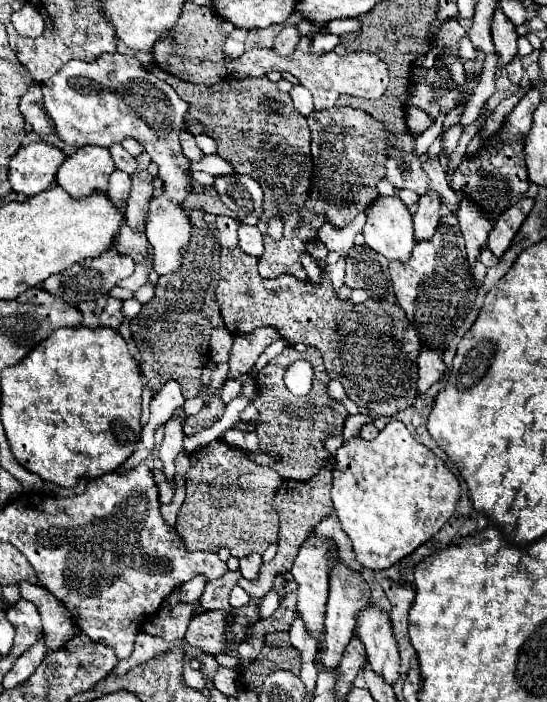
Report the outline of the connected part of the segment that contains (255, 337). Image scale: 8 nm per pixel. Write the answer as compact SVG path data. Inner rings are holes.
M256 328L256 332L246 336L236 336L232 350L230 350L230 372L228 378L238 378L240 374L246 374L258 360L258 356L272 344L280 340L280 334L276 328Z

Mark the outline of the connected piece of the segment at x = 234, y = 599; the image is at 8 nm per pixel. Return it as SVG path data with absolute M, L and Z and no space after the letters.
M234 586L232 592L230 592L230 606L232 608L242 608L242 606L248 606L250 604L250 594L240 588L240 586Z

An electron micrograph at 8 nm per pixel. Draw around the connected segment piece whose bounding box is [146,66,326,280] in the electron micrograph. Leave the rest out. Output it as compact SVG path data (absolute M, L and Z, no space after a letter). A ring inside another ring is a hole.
M158 66L154 68L146 68L150 72L154 72L158 78L162 78L164 82L168 82L170 86L174 86L174 90L178 92L178 96L182 100L186 100L190 104L188 110L188 120L196 118L206 126L206 134L216 138L218 142L218 154L222 158L226 158L234 168L238 168L240 174L248 174L252 178L256 178L260 182L260 186L264 188L264 216L260 218L258 230L264 236L264 254L260 256L258 262L258 270L262 278L276 278L280 274L292 274L298 280L308 280L308 274L300 262L300 258L308 252L306 244L316 240L320 226L326 222L326 218L322 214L310 212L310 208L306 208L306 200L310 196L310 176L312 176L312 156L310 156L310 128L306 124L306 118L300 116L296 112L296 108L292 106L292 98L290 94L284 92L274 92L272 96L276 100L282 102L282 108L278 112L272 112L268 108L262 106L262 98L266 98L266 76L258 76L258 78L248 78L248 80L222 80L220 84L214 86L198 86L198 84L190 84L184 82L180 78L170 76L168 72L160 70ZM278 216L284 222L284 234L280 240L272 240L268 236L268 222Z

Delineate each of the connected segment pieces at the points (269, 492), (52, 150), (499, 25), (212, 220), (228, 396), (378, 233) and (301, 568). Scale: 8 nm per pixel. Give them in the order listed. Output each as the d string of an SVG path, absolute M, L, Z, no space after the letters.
M214 440L198 452L190 454L190 470L186 472L186 500L178 512L176 532L180 534L188 552L194 550L210 550L218 552L226 546L232 556L244 558L252 552L264 554L270 544L278 544L278 516L272 510L272 498L282 478L264 466L256 466L250 462L244 452L224 444L222 440Z
M46 142L22 146L10 160L10 184L14 192L34 196L56 182L56 172L66 160L66 154Z
M496 10L496 16L492 18L492 40L496 46L496 56L500 66L510 64L518 54L518 48L516 48L518 36L514 30L516 26L502 14L502 10Z
M208 214L206 220L208 220L208 224L216 224L220 246L224 246L224 248L238 248L238 228L240 228L240 222L236 218Z
M226 380L224 388L222 388L222 400L224 400L224 404L228 404L232 398L240 396L240 390L242 390L240 382L236 382L236 380Z
M378 196L366 210L365 244L388 260L408 260L414 248L412 214L398 196Z
M308 536L306 542L300 546L300 552L292 566L292 576L298 582L298 604L296 610L304 620L306 632L318 644L324 640L324 618L326 618L326 600L328 600L328 562L326 556L336 548L330 538L314 538Z

